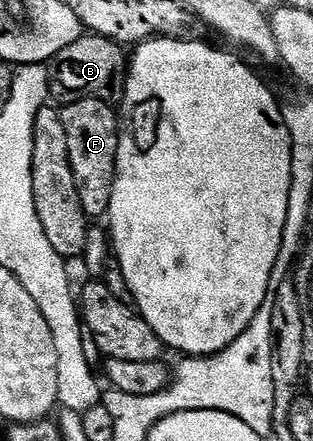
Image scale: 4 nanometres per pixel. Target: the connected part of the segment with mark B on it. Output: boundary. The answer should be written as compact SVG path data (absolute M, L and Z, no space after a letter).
M89 33L79 38L70 48L62 48L47 63L48 93L57 103L67 104L97 98L109 104L119 104L124 101L124 86L128 82L129 55L124 55L125 47L99 34Z

